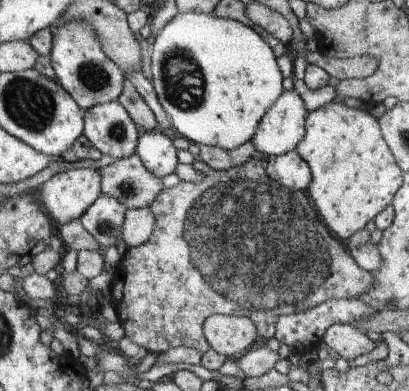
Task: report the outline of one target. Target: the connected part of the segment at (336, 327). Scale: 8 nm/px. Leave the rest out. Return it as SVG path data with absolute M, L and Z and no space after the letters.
M334 323L324 333L322 341L351 364L354 359L372 352L375 347L375 336L362 332L350 323Z

